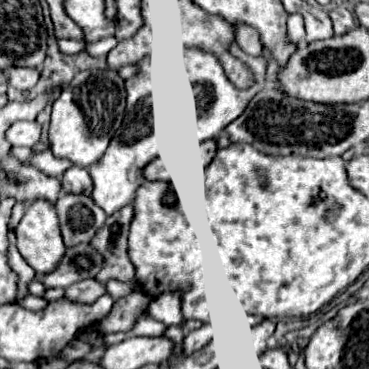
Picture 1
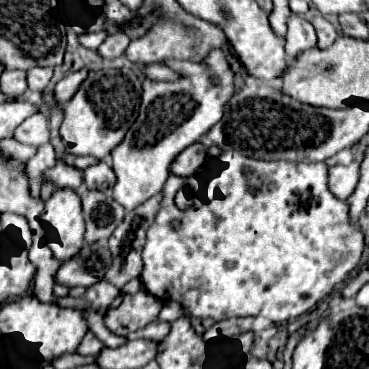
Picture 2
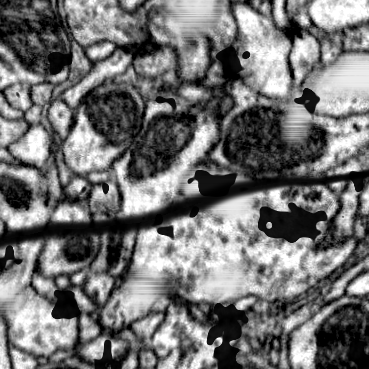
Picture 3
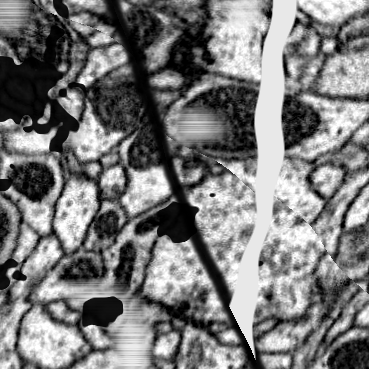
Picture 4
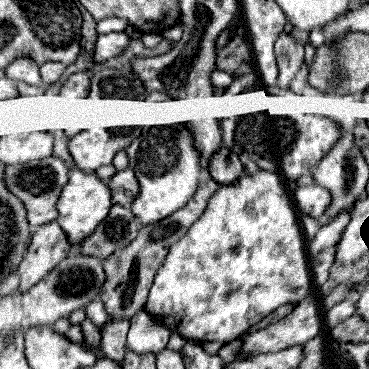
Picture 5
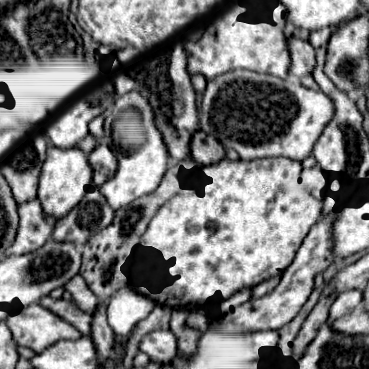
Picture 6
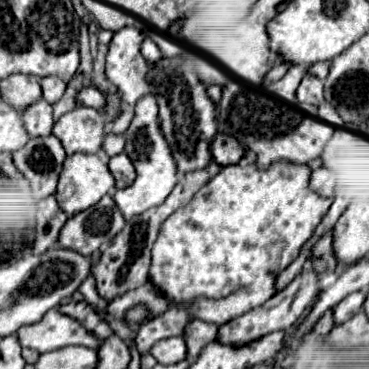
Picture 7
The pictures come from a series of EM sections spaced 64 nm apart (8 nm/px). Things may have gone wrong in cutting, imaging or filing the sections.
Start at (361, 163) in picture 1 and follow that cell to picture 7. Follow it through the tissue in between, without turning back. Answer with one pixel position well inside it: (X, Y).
(323, 181)

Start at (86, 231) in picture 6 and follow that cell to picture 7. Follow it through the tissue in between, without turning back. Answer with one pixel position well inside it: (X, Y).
(87, 232)

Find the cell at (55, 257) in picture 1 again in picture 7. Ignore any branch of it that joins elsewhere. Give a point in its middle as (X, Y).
(87, 178)

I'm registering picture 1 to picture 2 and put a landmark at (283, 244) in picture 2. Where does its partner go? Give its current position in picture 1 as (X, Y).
(297, 240)

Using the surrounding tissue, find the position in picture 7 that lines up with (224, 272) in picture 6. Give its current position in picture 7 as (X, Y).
(234, 274)

